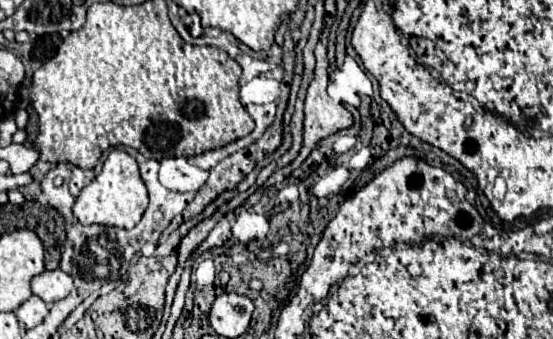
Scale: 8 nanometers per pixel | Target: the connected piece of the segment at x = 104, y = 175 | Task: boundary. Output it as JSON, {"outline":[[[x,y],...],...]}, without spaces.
{"outline":[[[114,149],[104,161],[100,175],[96,175],[94,181],[80,191],[72,211],[82,225],[98,223],[106,227],[132,229],[140,221],[146,205],[148,205],[148,191],[144,181],[140,179],[136,159],[122,149]]]}

